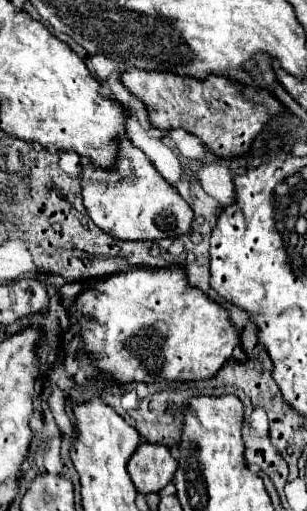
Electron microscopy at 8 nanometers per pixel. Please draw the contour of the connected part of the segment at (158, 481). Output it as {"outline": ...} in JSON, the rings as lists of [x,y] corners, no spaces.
{"outline":[[[143,443],[127,463],[127,471],[139,493],[159,493],[167,483],[173,481],[177,461],[165,445]]]}

